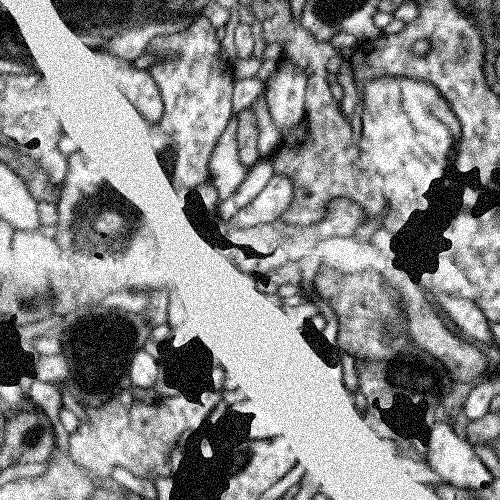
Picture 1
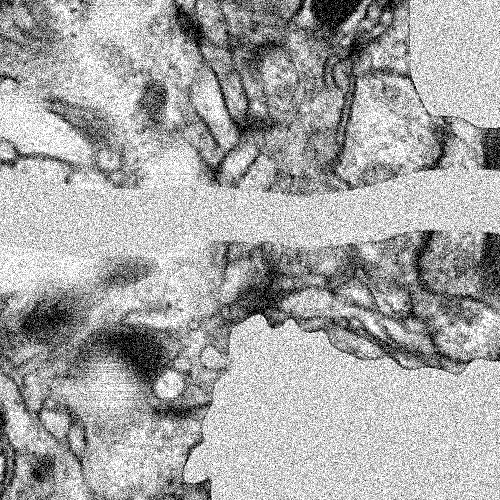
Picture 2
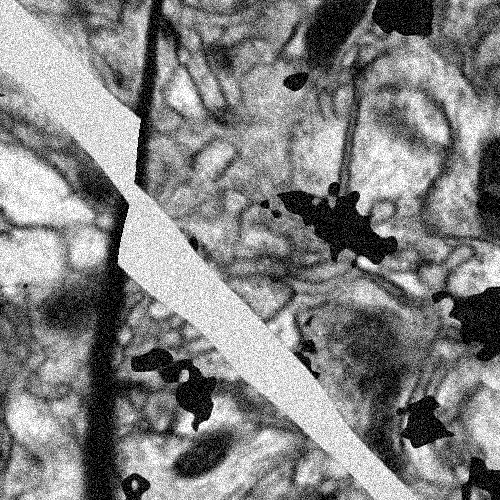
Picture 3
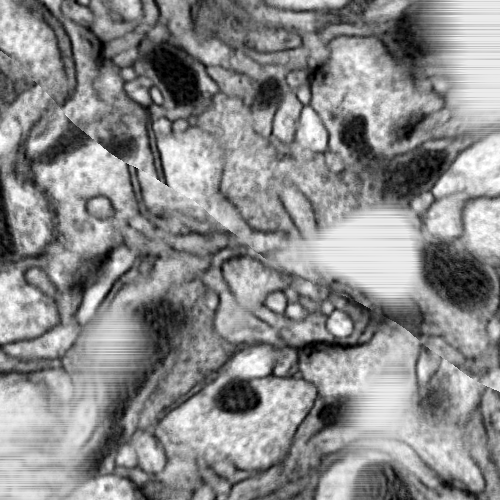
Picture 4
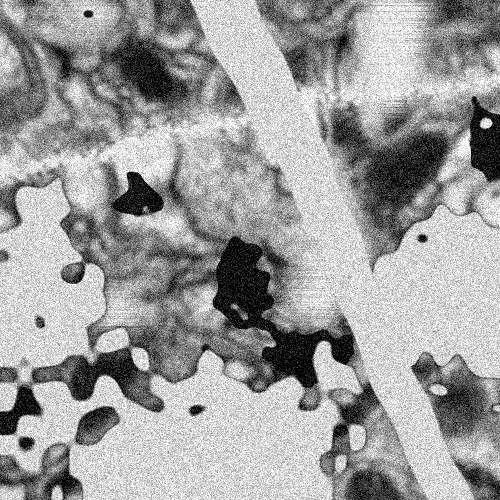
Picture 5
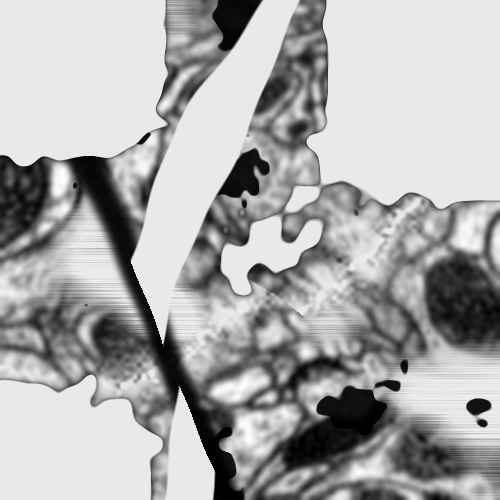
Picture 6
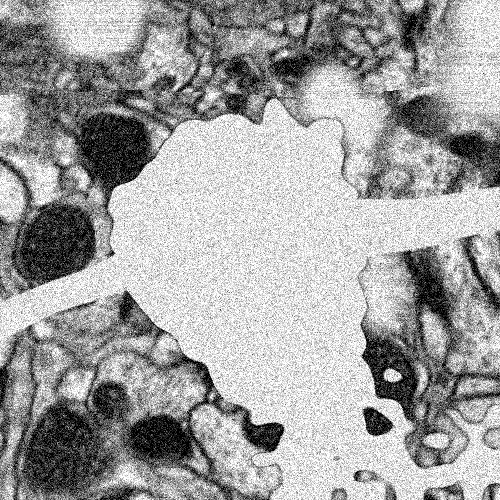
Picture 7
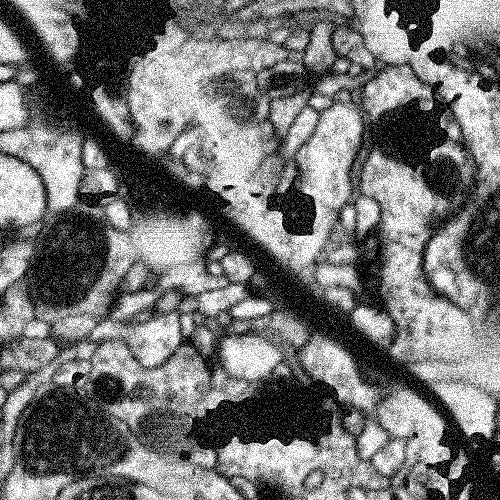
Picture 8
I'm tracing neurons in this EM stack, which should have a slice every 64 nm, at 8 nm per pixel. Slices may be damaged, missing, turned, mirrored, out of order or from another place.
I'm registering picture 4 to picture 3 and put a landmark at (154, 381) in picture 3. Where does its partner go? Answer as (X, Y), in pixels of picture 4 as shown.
(295, 340)

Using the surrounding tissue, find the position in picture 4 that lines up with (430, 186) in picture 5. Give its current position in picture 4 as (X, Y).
(427, 196)

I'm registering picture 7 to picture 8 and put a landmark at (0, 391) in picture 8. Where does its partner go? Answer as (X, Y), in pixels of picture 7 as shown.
(2, 409)

